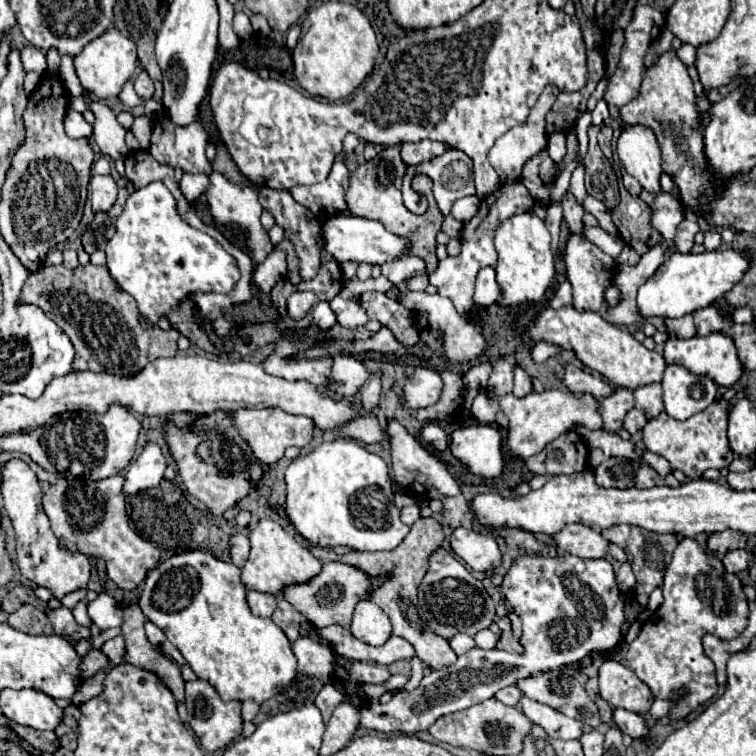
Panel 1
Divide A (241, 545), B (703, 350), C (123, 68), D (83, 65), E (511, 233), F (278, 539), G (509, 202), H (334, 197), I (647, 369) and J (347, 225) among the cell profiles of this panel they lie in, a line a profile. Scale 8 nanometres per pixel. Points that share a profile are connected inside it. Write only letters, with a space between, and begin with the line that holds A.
A
B
C D
E
F
G
H
I
J

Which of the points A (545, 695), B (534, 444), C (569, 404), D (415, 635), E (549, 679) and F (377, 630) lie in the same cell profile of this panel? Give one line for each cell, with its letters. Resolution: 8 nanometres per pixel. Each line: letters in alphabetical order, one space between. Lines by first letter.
A E
B C
D
F

